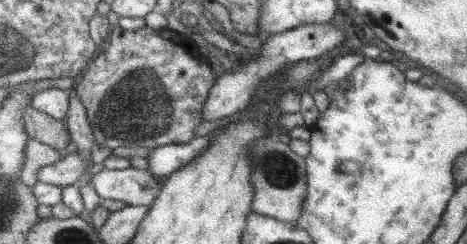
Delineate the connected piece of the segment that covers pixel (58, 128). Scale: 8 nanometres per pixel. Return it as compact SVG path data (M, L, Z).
M29 106L23 115L23 122L27 134L31 139L39 140L63 152L72 141L68 124L64 120L57 120L53 116Z

